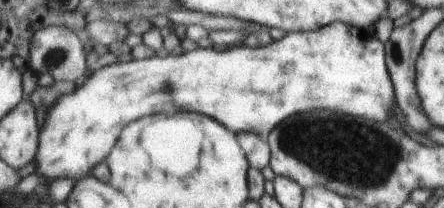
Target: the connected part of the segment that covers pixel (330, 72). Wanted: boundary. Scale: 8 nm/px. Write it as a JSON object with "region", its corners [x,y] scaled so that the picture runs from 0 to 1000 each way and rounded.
{"region":[[[764,106],[709,149],[649,154],[633,192],[597,226],[444,231],[405,264],[349,264],[291,303],[250,303],[214,332],[191,399],[169,413],[149,462],[133,466],[101,534],[86,750],[74,774],[74,837],[99,856],[106,894],[142,851],[171,875],[205,846],[200,822],[214,803],[214,784],[236,764],[273,620],[322,553],[363,543],[363,505],[367,543],[394,543],[394,524],[466,543],[532,649],[543,635],[570,639],[592,673],[619,601],[685,538],[736,524],[786,543],[791,563],[813,563],[827,582],[872,587],[867,543],[883,534],[890,466],[887,428],[881,428],[885,389],[867,351],[867,303],[863,216],[840,178],[840,135],[811,144]]]}

